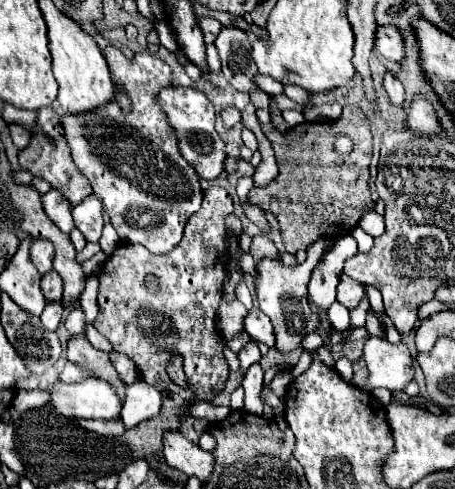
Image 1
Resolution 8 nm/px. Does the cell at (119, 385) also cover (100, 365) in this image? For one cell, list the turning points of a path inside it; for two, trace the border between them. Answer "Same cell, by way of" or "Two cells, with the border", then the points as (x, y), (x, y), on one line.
Same cell, by way of (109, 374)

